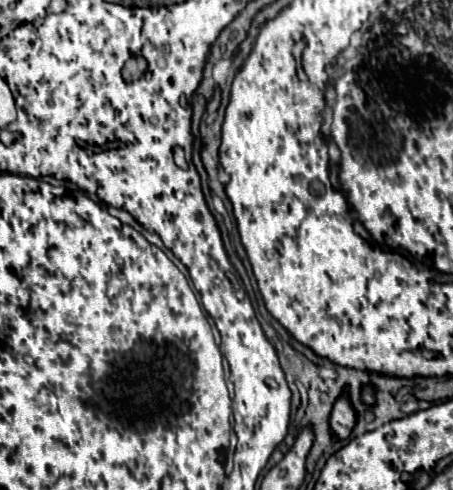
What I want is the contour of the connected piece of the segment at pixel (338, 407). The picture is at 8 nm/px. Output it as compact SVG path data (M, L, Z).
M340 397L340 399L334 403L332 415L330 415L332 435L334 435L338 441L348 439L350 433L352 433L354 423L356 423L356 415L354 415L348 399L346 399L346 397Z

